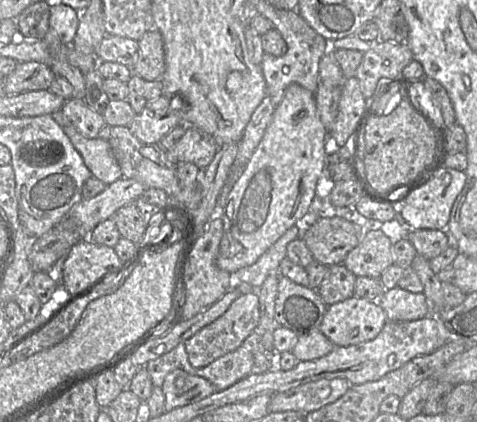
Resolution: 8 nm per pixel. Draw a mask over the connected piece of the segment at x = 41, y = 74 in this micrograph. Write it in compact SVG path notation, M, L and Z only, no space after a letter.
M39 62L18 63L15 70L5 77L4 95L16 95L27 91L48 90L56 74Z

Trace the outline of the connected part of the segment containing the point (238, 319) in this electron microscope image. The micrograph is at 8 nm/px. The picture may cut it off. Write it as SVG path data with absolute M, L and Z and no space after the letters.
M258 291L240 295L222 316L184 342L192 367L203 368L223 355L235 351L256 330L259 319L260 303Z

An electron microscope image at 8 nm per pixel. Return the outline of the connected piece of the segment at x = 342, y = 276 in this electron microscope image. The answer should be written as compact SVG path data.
M343 264L330 266L317 292L325 304L330 306L354 295L356 278Z

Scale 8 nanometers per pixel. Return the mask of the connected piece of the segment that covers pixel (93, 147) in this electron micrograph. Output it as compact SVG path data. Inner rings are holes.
M61 110L52 113L51 116L69 137L92 176L106 185L110 185L123 177L108 141L100 138L85 138L70 123Z

